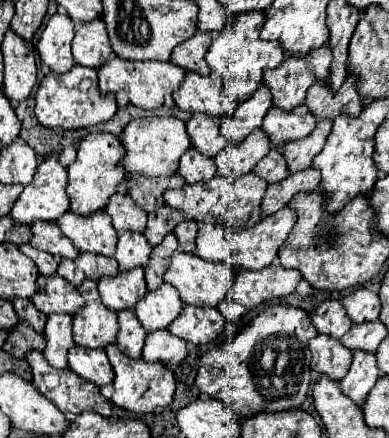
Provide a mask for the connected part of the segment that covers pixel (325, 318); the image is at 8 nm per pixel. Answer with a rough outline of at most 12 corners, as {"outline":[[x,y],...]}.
{"outline":[[339,300],[321,302],[311,316],[317,332],[341,338],[351,318]]}

